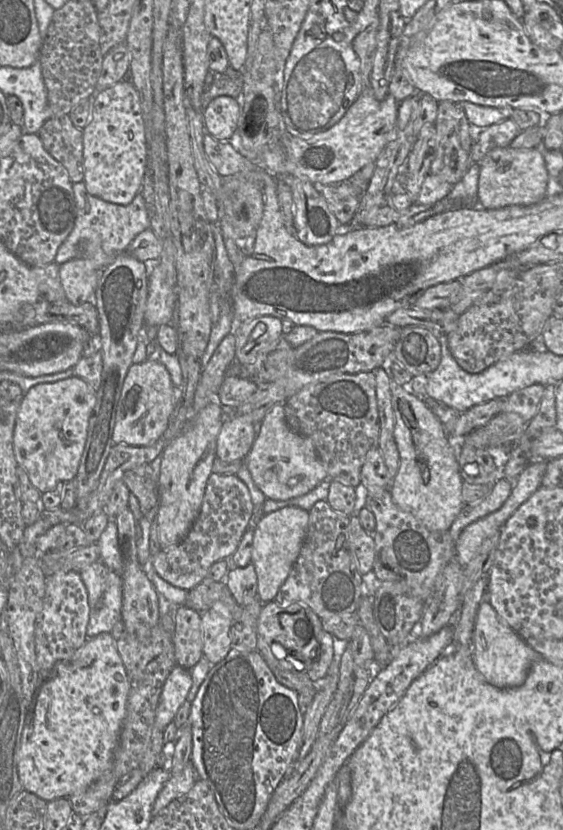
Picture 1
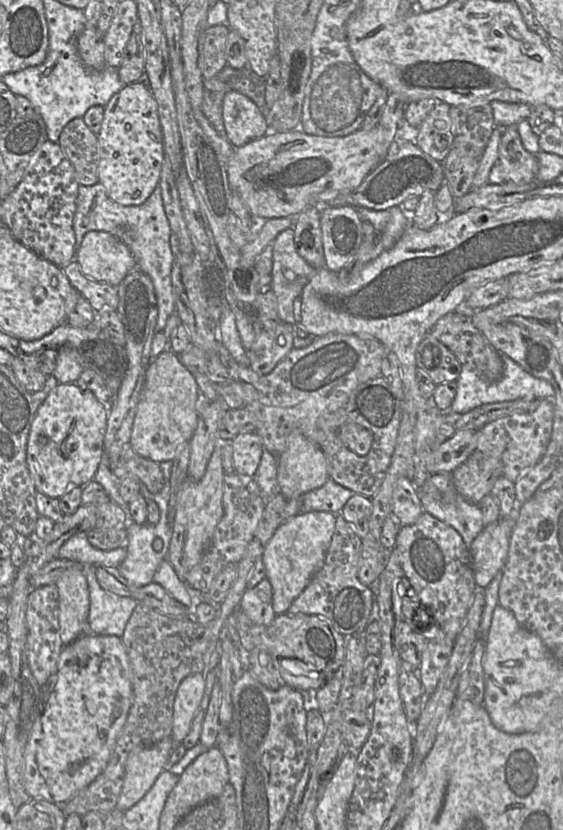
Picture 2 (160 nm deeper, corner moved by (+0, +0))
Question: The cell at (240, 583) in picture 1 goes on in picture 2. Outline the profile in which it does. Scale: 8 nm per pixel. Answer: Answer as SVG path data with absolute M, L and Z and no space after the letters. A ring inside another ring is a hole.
M264 579L254 588L245 590L238 610L253 623L268 626L276 617L271 600L272 586L267 579Z

